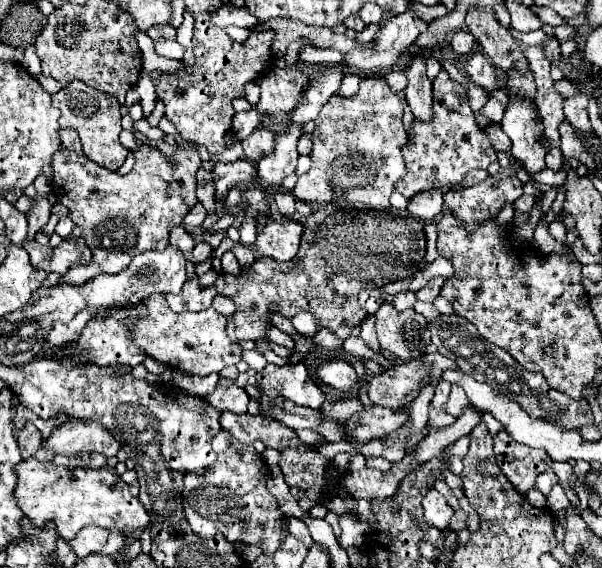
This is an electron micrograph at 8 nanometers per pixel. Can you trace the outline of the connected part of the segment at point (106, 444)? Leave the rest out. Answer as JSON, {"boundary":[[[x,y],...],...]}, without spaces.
{"boundary":[[[69,420],[65,424],[61,424],[61,428],[57,428],[47,444],[43,446],[45,450],[53,450],[55,454],[75,454],[75,452],[103,452],[107,458],[117,456],[121,442],[101,424],[101,422],[93,422],[93,420]]]}

